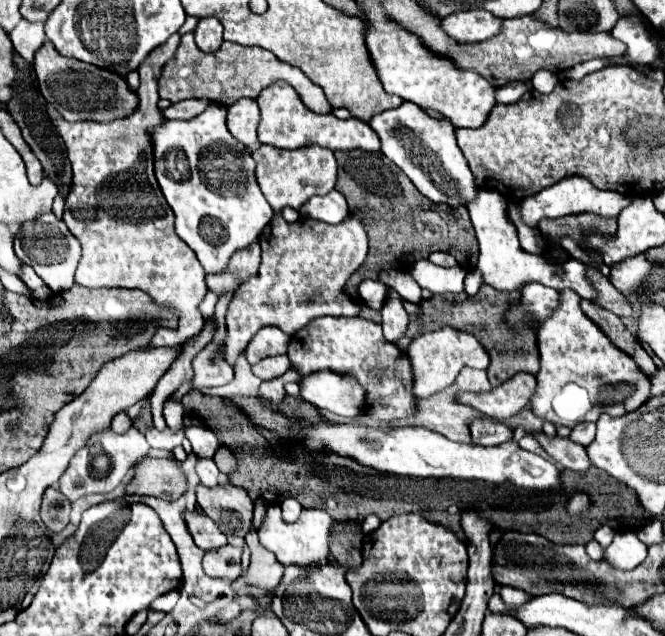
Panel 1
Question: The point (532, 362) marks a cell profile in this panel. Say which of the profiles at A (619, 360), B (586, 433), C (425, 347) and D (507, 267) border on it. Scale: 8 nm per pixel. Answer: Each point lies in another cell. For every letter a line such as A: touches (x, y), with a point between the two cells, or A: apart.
A: touches (538, 352)
B: apart
C: touches (467, 333)
D: touches (491, 286)

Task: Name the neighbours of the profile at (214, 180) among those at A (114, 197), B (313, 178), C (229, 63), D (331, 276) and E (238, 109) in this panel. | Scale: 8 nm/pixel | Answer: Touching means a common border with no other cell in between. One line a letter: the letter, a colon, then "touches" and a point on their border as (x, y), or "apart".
A: touches (166, 200)
B: touches (258, 183)
C: touches (219, 103)
D: touches (265, 227)
E: touches (231, 133)

